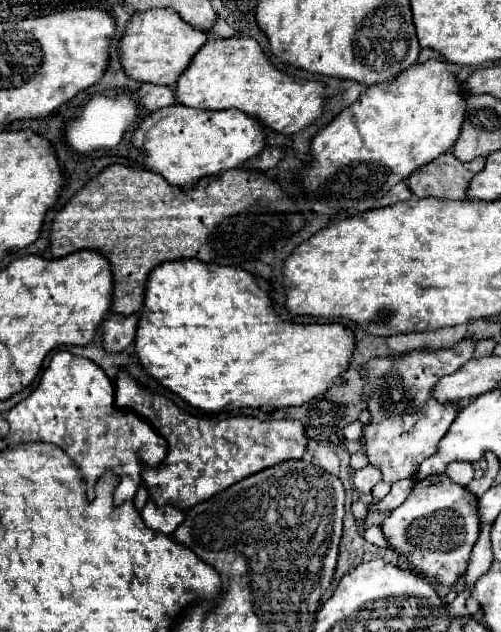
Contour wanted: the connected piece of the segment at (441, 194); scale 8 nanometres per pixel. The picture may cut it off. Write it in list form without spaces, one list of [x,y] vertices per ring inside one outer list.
[[[444,153],[432,163],[416,169],[406,185],[418,197],[436,197],[436,199],[466,199],[466,189],[470,179],[484,169],[484,157],[478,157],[470,163],[456,159],[452,153]]]

